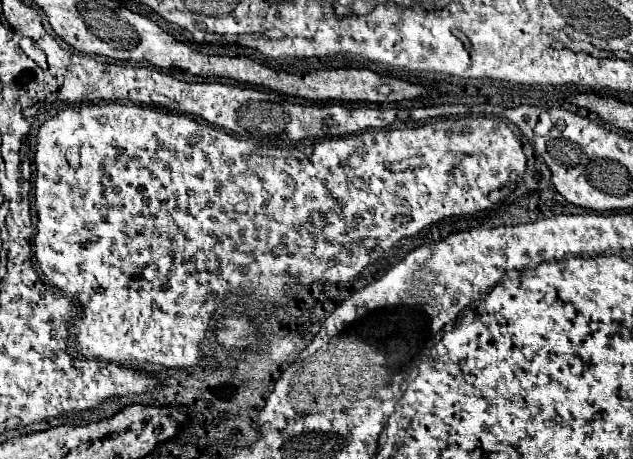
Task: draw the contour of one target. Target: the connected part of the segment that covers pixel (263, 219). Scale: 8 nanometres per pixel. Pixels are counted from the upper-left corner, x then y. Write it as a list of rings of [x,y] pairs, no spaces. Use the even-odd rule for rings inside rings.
[[[81,103],[77,107],[65,109],[59,115],[55,115],[53,119],[49,119],[47,123],[43,123],[43,127],[37,133],[37,175],[35,175],[35,207],[37,207],[37,215],[39,215],[39,223],[37,223],[37,235],[35,235],[35,259],[39,269],[43,271],[43,275],[49,279],[49,283],[57,289],[61,289],[67,297],[73,297],[75,305],[79,307],[79,321],[75,325],[77,329],[77,351],[87,357],[87,359],[103,359],[103,361],[113,361],[113,363],[121,363],[121,361],[147,361],[147,363],[157,363],[163,367],[193,367],[203,359],[203,351],[201,351],[201,341],[209,337],[211,331],[211,319],[215,317],[215,309],[217,309],[217,295],[221,297],[229,297],[229,293],[233,293],[233,289],[245,289],[245,291],[253,291],[253,299],[261,301],[265,307],[275,305],[275,303],[287,303],[289,299],[289,291],[287,287],[293,285],[309,285],[313,281],[327,281],[327,283],[341,283],[341,281],[351,281],[357,273],[361,273],[371,261],[375,261],[377,257],[385,255],[399,239],[409,237],[409,235],[417,235],[423,227],[441,221],[443,217],[455,217],[455,215],[471,215],[475,211],[481,211],[485,207],[491,207],[489,195],[493,191],[499,191],[511,177],[513,173],[525,173],[525,155],[521,151],[521,143],[517,139],[517,135],[509,129],[509,125],[497,117],[458,117],[449,119],[439,119],[428,122],[423,127],[409,127],[409,129],[391,129],[391,131],[365,131],[358,135],[347,135],[342,137],[333,137],[333,139],[325,139],[318,143],[303,143],[291,149],[271,149],[271,147],[257,147],[252,141],[245,139],[235,139],[231,135],[227,135],[225,131],[219,131],[207,123],[197,123],[195,119],[189,119],[185,115],[177,115],[177,113],[161,113],[149,107],[139,107],[139,105],[117,105],[117,103]]]

